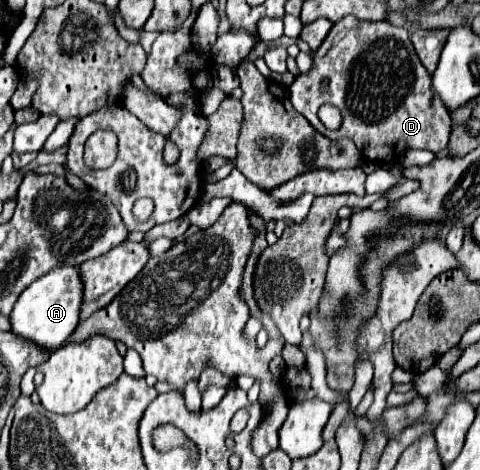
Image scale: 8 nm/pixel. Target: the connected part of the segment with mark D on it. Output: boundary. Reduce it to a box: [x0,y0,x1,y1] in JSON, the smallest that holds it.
[290,20,452,164]

